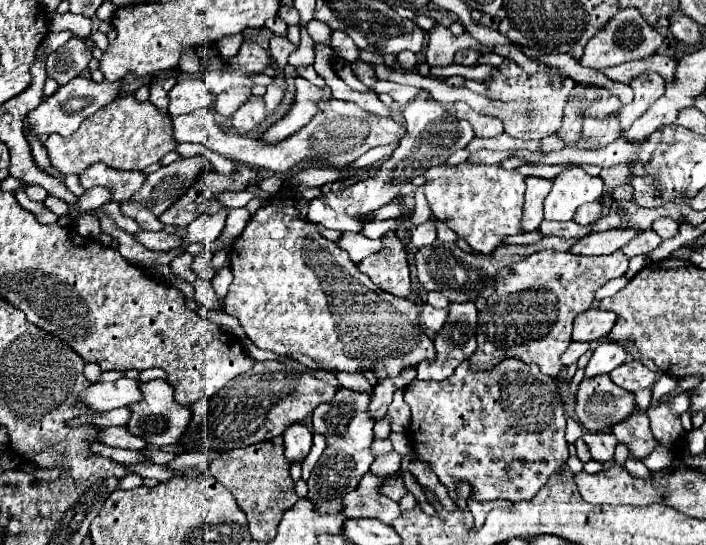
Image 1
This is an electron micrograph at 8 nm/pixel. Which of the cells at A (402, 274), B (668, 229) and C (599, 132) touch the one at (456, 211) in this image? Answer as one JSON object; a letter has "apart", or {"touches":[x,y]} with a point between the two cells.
{"A":"apart","B":"apart","C":"apart"}

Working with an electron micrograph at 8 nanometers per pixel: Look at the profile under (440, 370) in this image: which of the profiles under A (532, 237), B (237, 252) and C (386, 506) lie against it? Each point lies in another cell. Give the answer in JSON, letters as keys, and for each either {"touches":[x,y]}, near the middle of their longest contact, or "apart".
{"A":"apart","B":{"touches":[433,359]},"C":"apart"}

